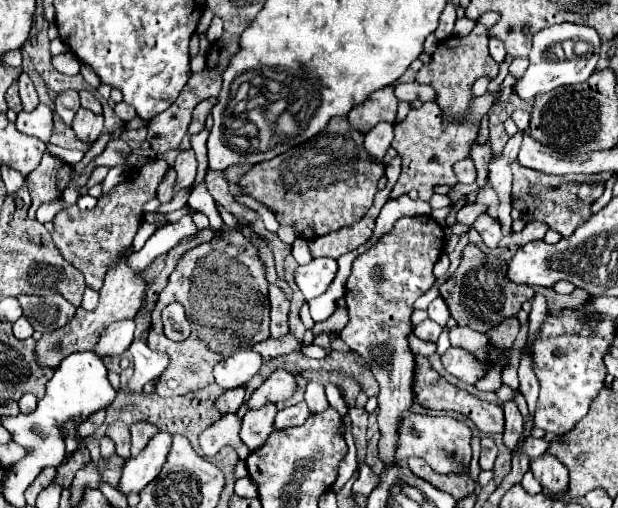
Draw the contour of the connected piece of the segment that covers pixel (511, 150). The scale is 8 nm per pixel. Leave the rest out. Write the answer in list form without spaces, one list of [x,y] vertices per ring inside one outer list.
[[[522,132],[514,134],[508,142],[506,148],[500,154],[494,154],[490,164],[488,164],[488,176],[486,176],[486,186],[492,186],[496,194],[500,196],[500,206],[498,206],[498,222],[502,226],[502,234],[508,236],[512,232],[512,210],[510,193],[512,192],[512,170],[510,164],[516,160],[518,150],[522,142]]]

